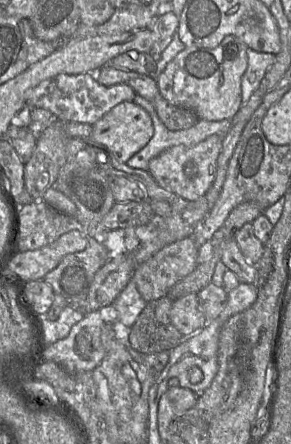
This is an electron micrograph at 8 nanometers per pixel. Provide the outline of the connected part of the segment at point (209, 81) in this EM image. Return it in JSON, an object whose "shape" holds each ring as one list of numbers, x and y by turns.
{"shape":[[227,35,215,48,186,46,158,76,162,97,171,105,193,111,199,120,231,120,242,106,241,80,248,67,247,50,248,46,234,35]]}

